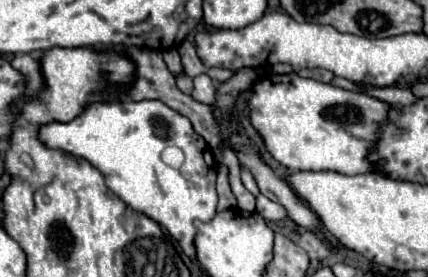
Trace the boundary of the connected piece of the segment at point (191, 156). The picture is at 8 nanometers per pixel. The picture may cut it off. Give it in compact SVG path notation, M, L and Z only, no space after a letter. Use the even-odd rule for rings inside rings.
M160 101L92 103L70 123L48 123L40 127L40 139L52 149L88 159L124 203L156 219L180 243L184 253L196 261L196 223L206 223L216 213L216 167L210 161L206 165L208 145L186 117ZM168 145L176 145L186 153L180 169L172 169L160 159L162 149Z

